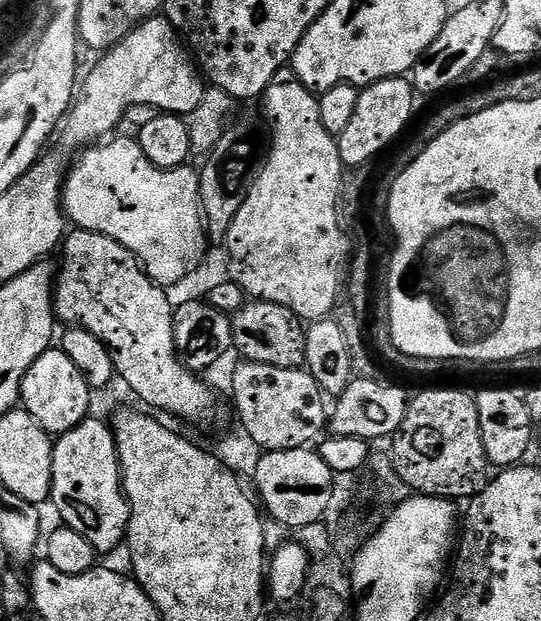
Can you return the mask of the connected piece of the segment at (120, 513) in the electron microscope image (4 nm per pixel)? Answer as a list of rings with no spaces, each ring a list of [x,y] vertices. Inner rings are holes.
[[[89,417],[83,423],[77,425],[74,429],[70,429],[70,433],[59,436],[55,440],[52,449],[52,494],[50,496],[51,506],[56,506],[56,511],[60,514],[59,522],[65,527],[74,529],[74,533],[82,533],[82,537],[86,537],[86,541],[97,553],[104,553],[104,551],[112,551],[116,546],[125,542],[128,534],[128,498],[124,496],[124,489],[120,482],[120,458],[116,452],[116,438],[111,426],[108,427],[100,419]]]

